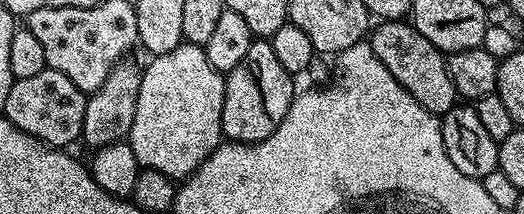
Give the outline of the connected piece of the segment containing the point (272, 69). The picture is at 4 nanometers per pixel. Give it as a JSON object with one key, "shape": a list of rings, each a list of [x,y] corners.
{"shape":[[[253,40],[250,49],[246,51],[246,56],[238,64],[238,68],[227,71],[224,79],[224,103],[222,104],[222,135],[229,142],[246,142],[254,143],[266,140],[266,136],[273,134],[282,124],[286,112],[290,108],[294,97],[292,90],[293,75],[282,68],[278,61],[278,56],[274,56],[274,48],[271,41]]]}

